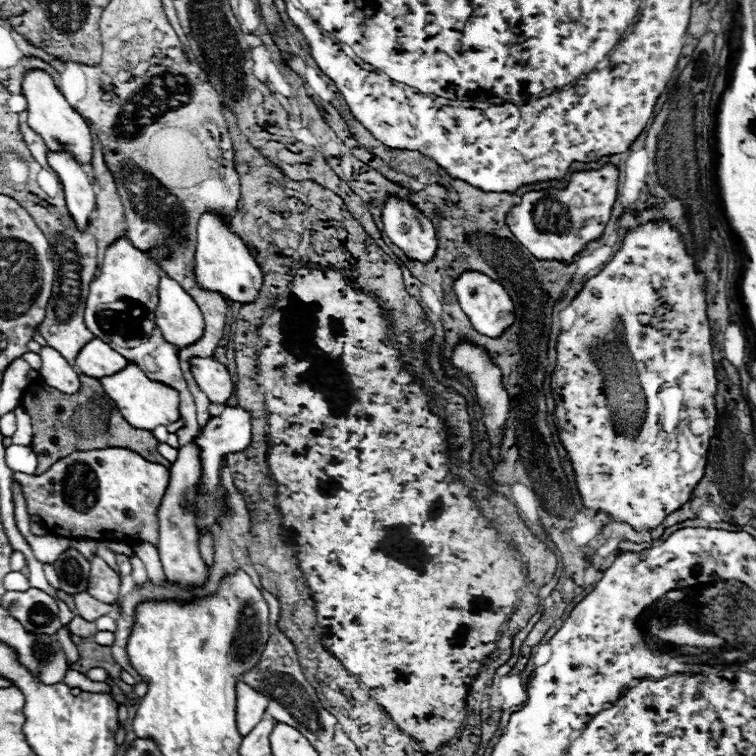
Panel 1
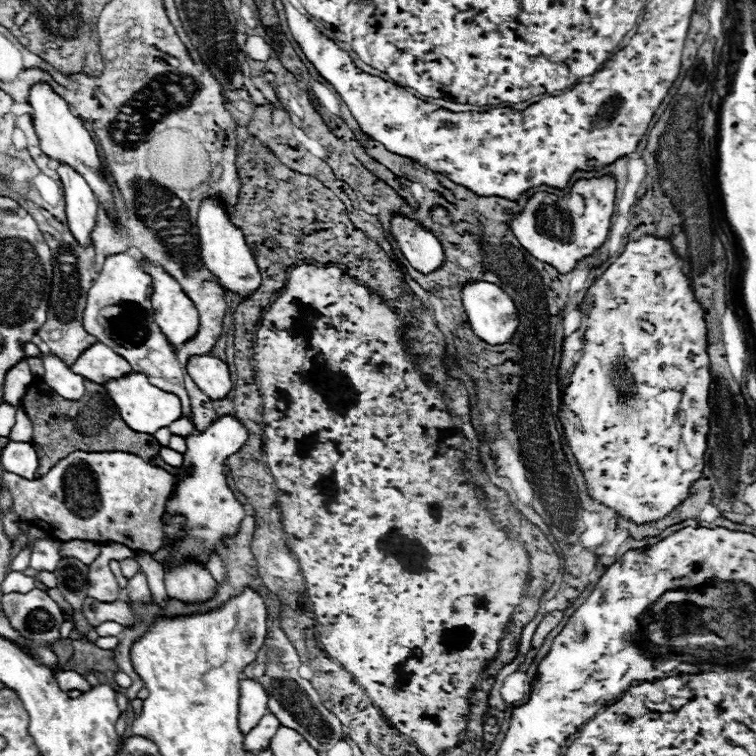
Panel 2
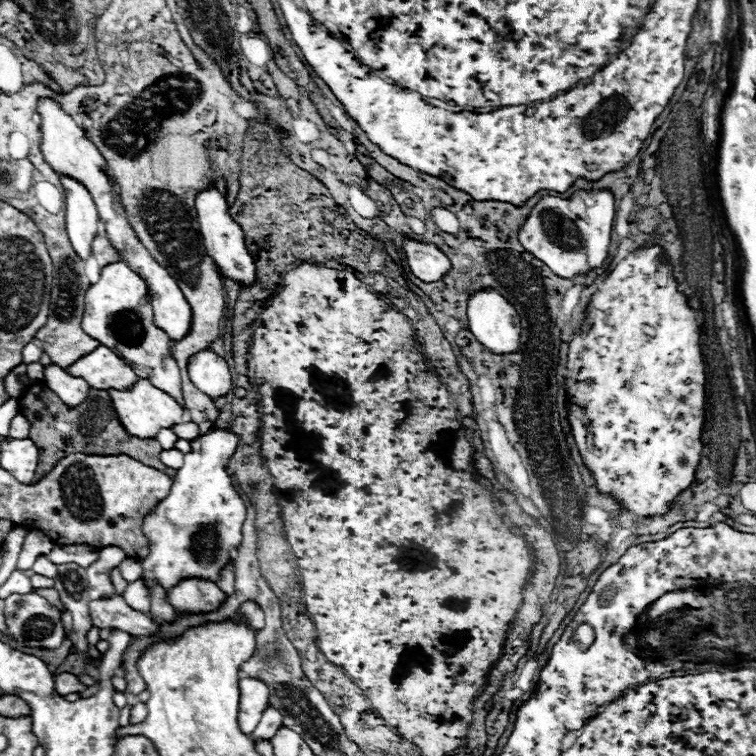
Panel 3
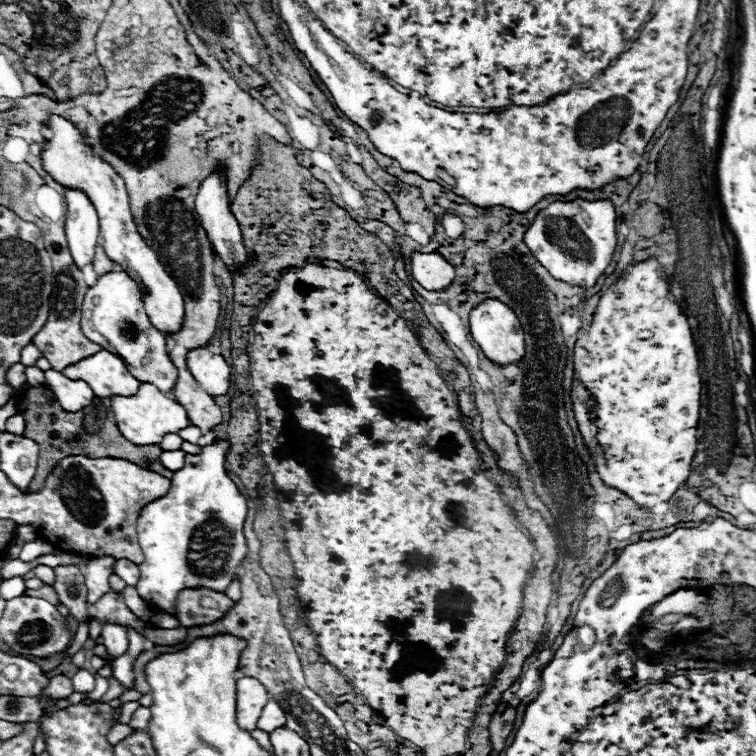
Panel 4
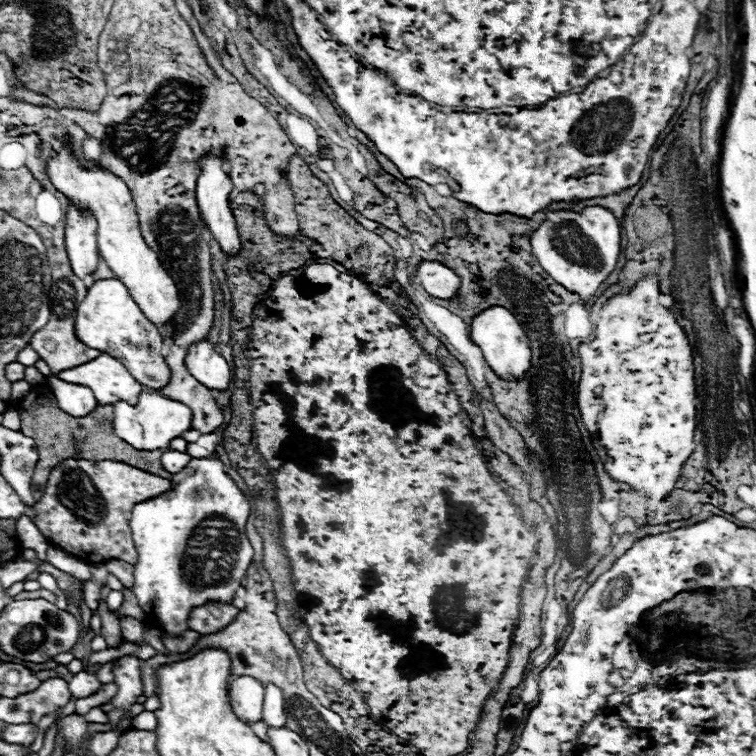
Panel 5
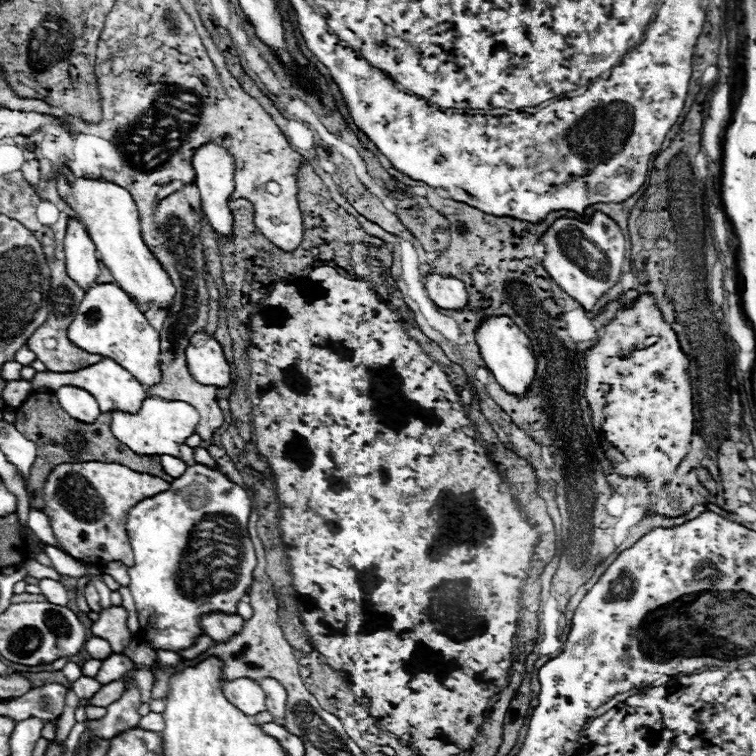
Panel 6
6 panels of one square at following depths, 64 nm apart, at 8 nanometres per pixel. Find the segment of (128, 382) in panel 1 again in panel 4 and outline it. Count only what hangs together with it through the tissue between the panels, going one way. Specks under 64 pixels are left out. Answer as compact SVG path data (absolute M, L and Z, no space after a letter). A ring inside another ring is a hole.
M140 384L138 392L130 398L114 396L112 410L114 410L114 418L116 418L116 426L118 426L120 434L136 446L160 444L166 434L178 434L182 428L190 426L186 408L182 404L178 404L174 398L160 392L158 388L154 388L152 384Z

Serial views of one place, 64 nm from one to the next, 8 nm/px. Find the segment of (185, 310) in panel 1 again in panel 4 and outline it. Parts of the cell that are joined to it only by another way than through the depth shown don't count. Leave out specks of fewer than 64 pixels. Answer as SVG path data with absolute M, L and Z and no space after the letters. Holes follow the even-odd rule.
M52 116L50 130L52 138L48 140L42 152L44 170L60 186L80 190L88 196L100 220L100 246L104 248L106 256L144 290L144 310L150 322L162 332L178 332L184 320L184 298L178 290L178 284L160 264L156 252L138 234L136 222L130 212L130 198L124 180L110 168L110 164L106 164L96 152L92 152L84 144L84 138L80 136L80 132L74 128L72 122L64 120L62 116Z

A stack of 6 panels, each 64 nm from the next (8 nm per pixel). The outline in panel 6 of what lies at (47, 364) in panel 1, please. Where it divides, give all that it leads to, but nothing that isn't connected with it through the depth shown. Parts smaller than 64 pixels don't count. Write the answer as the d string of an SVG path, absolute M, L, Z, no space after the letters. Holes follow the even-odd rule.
M62 386L54 394L56 394L60 406L66 410L66 414L78 422L94 424L96 418L100 416L100 408L98 408L94 396L82 388Z

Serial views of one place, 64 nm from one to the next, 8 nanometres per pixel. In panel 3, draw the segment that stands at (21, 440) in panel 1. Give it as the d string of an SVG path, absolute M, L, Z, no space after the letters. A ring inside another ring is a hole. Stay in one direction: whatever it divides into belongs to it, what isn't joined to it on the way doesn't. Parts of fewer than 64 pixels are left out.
M16 414L10 422L10 436L28 438L28 432L30 432L30 422L22 414Z

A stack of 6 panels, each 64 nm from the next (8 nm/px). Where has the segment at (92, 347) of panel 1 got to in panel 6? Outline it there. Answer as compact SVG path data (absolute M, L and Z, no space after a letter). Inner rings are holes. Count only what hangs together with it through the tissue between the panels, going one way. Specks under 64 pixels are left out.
M104 358L102 362L98 362L98 364L90 366L90 368L82 368L78 372L64 372L64 374L58 374L58 372L36 372L34 378L30 380L30 384L38 392L56 390L60 386L82 388L82 390L90 392L96 398L96 402L98 402L98 406L100 406L102 412L120 410L120 412L128 412L128 414L138 414L140 408L142 408L142 402L148 396L144 384L140 384L130 372L126 372L120 364L116 364L110 358Z

